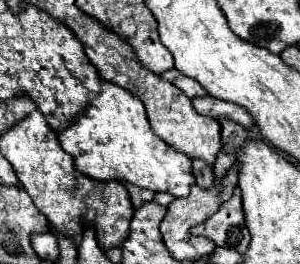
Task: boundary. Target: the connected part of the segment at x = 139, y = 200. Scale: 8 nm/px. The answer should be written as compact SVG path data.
M125 185L125 189L129 191L129 197L131 197L131 203L133 203L133 207L139 207L139 205L143 205L145 201L151 201L153 197L155 197L155 193L153 191L149 191L149 189L143 189L143 187L137 187L137 185Z

